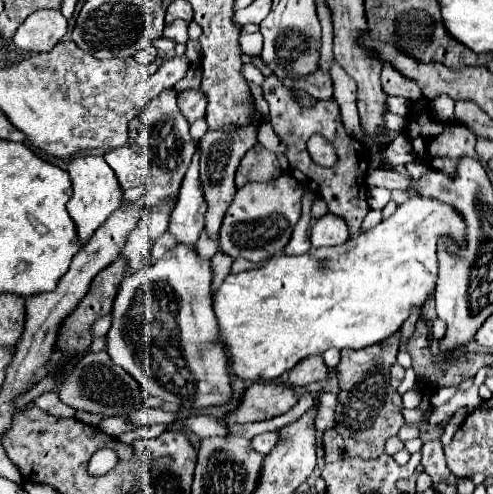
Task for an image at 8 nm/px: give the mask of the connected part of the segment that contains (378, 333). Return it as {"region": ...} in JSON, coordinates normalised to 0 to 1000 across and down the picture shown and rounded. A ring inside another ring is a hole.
{"region":[[[838,391],[822,411],[805,415],[801,431],[773,447],[765,460],[757,460],[740,472],[712,480],[704,492],[696,496],[680,496],[680,500],[631,500],[619,516],[606,520],[586,520],[586,516],[562,516],[554,524],[546,524],[538,536],[529,536],[525,545],[509,545],[509,549],[489,549],[481,557],[460,557],[460,565],[452,569],[452,577],[444,581],[444,589],[432,601],[432,626],[444,650],[444,690],[465,698],[469,711],[469,727],[473,727],[473,751],[481,763],[497,767],[497,771],[525,771],[529,767],[554,767],[574,759],[578,751],[594,747],[611,727],[631,723],[631,719],[651,719],[663,711],[663,702],[684,702],[684,706],[736,706],[748,698],[761,698],[785,682],[793,682],[817,654],[822,646],[834,638],[838,621],[862,626],[862,617],[874,605],[874,593],[882,589],[882,573],[886,573],[886,484],[890,480],[911,480],[927,500],[943,500],[943,447],[939,439],[911,411],[895,411],[886,403],[870,403],[870,399],[854,399],[846,391]]]}

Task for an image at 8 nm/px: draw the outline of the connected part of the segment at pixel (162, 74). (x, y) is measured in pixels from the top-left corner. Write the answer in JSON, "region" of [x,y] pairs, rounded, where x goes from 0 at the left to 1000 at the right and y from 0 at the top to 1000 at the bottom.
{"region":[[[375,111],[371,115],[335,119],[331,132],[323,136],[323,144],[298,160],[298,172],[302,172],[298,200],[314,200],[314,196],[323,196],[327,184],[351,180],[351,172],[363,160],[371,160],[371,152],[379,148],[379,140],[383,140],[383,123],[379,123]]]}

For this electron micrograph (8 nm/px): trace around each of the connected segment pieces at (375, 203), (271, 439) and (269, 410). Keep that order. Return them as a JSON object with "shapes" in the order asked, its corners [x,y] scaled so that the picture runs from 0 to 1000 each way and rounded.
{"shapes":[[[[753,383],[748,387],[748,419],[753,423],[777,423],[793,403],[793,391],[785,383]]],[[[533,877],[533,881],[521,881],[521,885],[513,885],[509,889],[509,901],[513,901],[513,909],[517,913],[525,913],[529,921],[542,921],[550,909],[554,909],[554,901],[562,897],[562,877]]],[[[513,775],[497,787],[489,816],[456,840],[460,856],[509,856],[582,836],[602,816],[602,800],[574,779]]]]}

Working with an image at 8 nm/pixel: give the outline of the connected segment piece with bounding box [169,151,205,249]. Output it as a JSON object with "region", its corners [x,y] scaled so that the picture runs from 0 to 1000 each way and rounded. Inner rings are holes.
{"region":[[[400,306],[367,370],[363,407],[347,431],[347,451],[343,451],[343,472],[355,480],[355,488],[387,504],[396,504],[416,443],[416,403],[404,379],[404,322],[408,310]]]}

